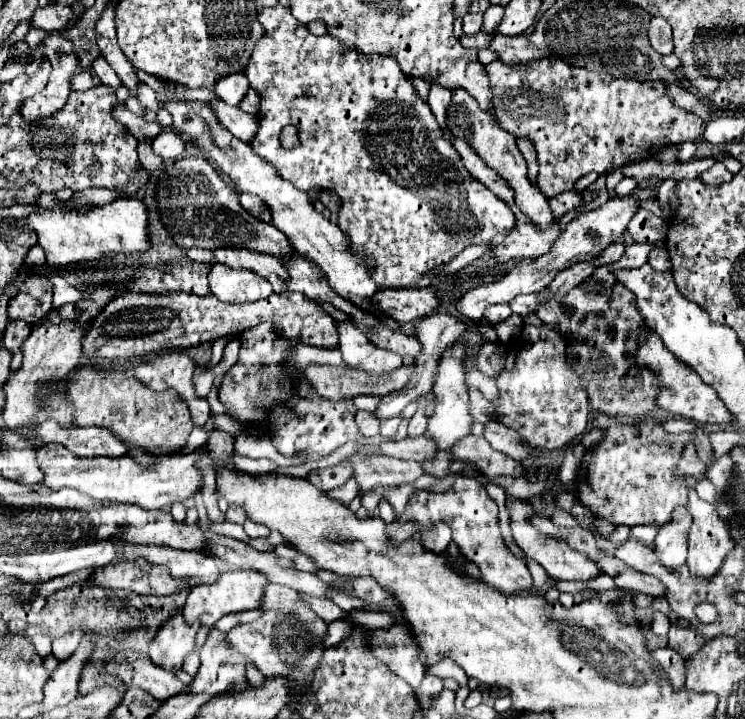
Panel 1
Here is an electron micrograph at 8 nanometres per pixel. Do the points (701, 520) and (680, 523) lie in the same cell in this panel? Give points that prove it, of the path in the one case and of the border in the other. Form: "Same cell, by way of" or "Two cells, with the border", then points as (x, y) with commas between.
Two cells, with the border (685, 506), (685, 508), (688, 510), (689, 516), (692, 516), (692, 524), (689, 530), (686, 564)

